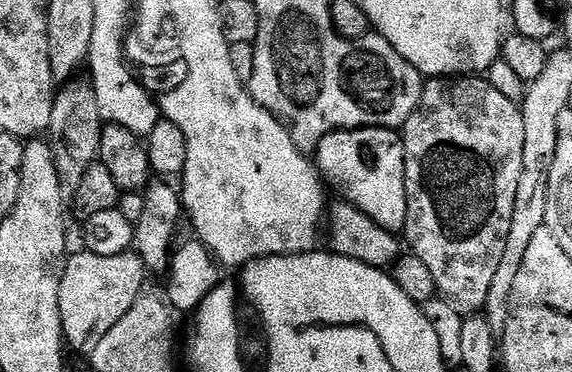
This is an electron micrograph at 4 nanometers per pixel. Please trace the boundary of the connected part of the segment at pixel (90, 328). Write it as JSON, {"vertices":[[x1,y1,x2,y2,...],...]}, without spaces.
{"vertices":[[78,250,77,253,70,255,65,262,65,272,61,276,61,285,59,286,59,310,61,311,61,330,65,337,65,343,70,349,77,352,90,354,96,348,96,344,101,338,121,318,135,306,135,302,143,295,141,288,145,284,147,269,141,257,133,250,123,254,91,254,84,250]]}

